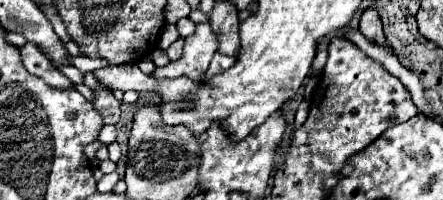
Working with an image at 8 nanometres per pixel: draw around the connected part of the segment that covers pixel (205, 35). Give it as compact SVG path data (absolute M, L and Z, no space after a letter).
M202 22L196 26L196 32L186 38L184 42L184 54L178 62L166 64L152 72L154 78L178 78L178 76L188 76L194 82L202 82L204 72L208 70L208 64L218 48L218 40L212 34L210 22Z

